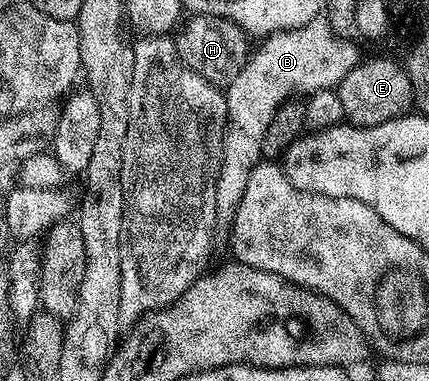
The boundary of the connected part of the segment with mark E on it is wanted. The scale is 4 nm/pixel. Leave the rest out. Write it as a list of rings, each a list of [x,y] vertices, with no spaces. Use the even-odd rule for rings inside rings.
[[[364,59],[339,84],[337,89],[341,98],[343,115],[356,128],[381,126],[381,122],[395,120],[398,116],[408,115],[413,108],[411,83],[407,69],[395,60]]]

